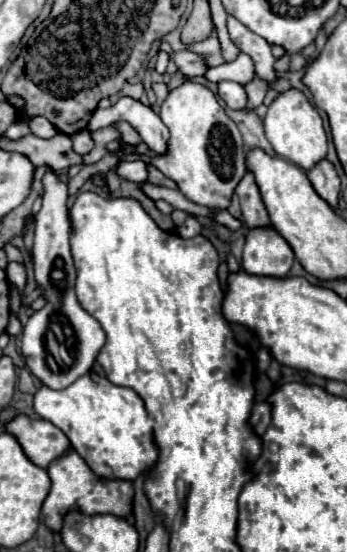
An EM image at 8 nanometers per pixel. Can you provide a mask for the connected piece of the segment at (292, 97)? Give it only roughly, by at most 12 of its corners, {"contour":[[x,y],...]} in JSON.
{"contour":[[303,91],[279,93],[263,119],[277,155],[309,171],[327,155]]}

